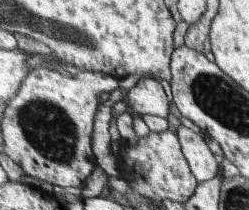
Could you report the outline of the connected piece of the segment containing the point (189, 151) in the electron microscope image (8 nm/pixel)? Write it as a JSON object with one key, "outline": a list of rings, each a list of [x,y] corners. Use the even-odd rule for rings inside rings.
{"outline":[[[182,125],[176,128],[176,133],[181,139],[183,152],[194,177],[197,177],[199,182],[210,181],[221,175],[220,159],[210,151],[206,136],[200,137],[196,131]]]}

